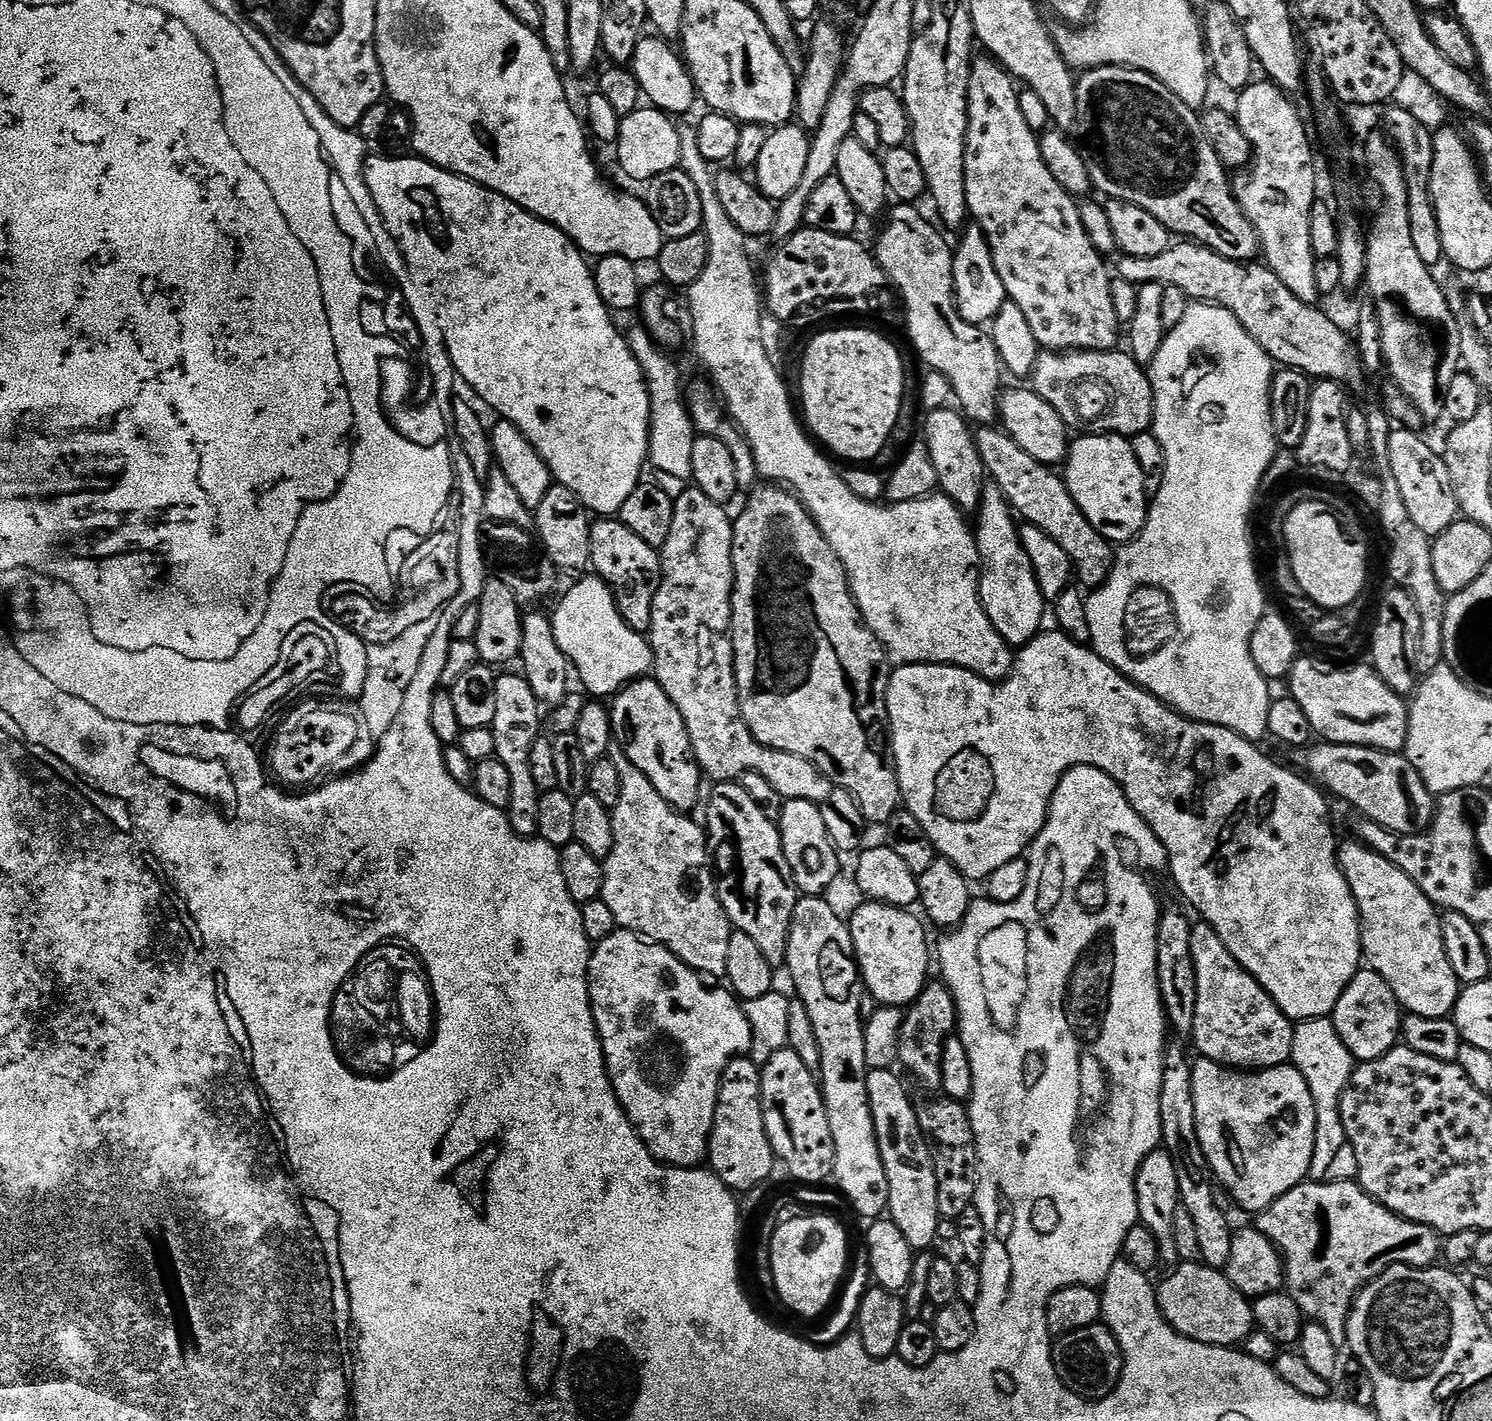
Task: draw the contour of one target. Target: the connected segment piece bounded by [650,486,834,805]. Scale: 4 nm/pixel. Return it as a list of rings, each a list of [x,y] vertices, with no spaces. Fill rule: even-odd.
[[[695,486],[685,488],[688,489],[681,496],[677,495],[675,497],[674,522],[670,525],[670,535],[666,537],[663,548],[659,549],[660,589],[654,598],[654,614],[652,615],[652,630],[650,633],[654,679],[660,683],[662,690],[666,690],[670,702],[674,702],[674,706],[678,706],[678,714],[682,714],[682,722],[686,722],[686,730],[690,734],[690,746],[692,747],[694,758],[698,762],[701,773],[709,781],[736,782],[739,781],[740,777],[746,775],[747,772],[753,772],[754,774],[762,774],[762,778],[766,778],[766,782],[770,782],[770,786],[774,786],[774,790],[778,790],[778,794],[782,794],[785,800],[805,800],[806,802],[814,802],[821,805],[826,798],[830,798],[832,793],[834,786],[830,782],[830,778],[826,778],[826,774],[822,774],[822,770],[818,770],[818,766],[814,766],[814,762],[806,762],[806,758],[798,758],[798,754],[786,754],[782,750],[774,750],[773,748],[762,746],[762,742],[758,742],[758,738],[754,738],[754,734],[750,734],[750,730],[742,718],[740,699],[736,689],[736,659],[732,649],[732,592],[736,588],[734,558],[732,557],[732,551],[734,550],[732,526],[734,520],[731,515],[728,517],[729,509],[725,505],[718,502],[710,502],[710,498],[706,498],[706,494],[702,494],[700,488]]]

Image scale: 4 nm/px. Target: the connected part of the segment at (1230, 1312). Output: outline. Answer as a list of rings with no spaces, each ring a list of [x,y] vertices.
[[[1184,1262],[1166,1276],[1156,1288],[1156,1301],[1164,1321],[1178,1334],[1215,1348],[1236,1348],[1256,1328],[1252,1300],[1239,1292],[1221,1269],[1203,1262]]]

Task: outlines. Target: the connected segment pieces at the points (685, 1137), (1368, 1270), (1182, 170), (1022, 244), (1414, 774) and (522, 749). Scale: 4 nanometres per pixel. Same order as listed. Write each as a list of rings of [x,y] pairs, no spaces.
[[[618,930],[610,938],[599,941],[592,949],[592,957],[588,963],[588,989],[590,990],[590,1002],[596,1029],[600,1035],[600,1041],[604,1047],[604,1057],[608,1067],[608,1076],[612,1079],[612,1088],[616,1097],[632,1127],[642,1138],[642,1142],[650,1150],[653,1161],[661,1164],[669,1164],[671,1168],[698,1168],[707,1161],[708,1139],[714,1126],[714,1114],[718,1106],[718,1094],[720,1093],[720,1079],[724,1077],[726,1066],[732,1060],[744,1058],[752,1051],[752,1031],[750,1022],[744,1013],[743,1003],[731,991],[720,988],[707,988],[705,981],[661,944],[653,944],[639,936],[635,932]]]
[[[1328,1180],[1327,1182],[1305,1182],[1299,1184],[1294,1190],[1282,1194],[1282,1198],[1275,1200],[1265,1212],[1259,1213],[1255,1217],[1254,1227],[1266,1238],[1270,1238],[1272,1245],[1284,1257],[1284,1274],[1288,1295],[1294,1298],[1294,1302],[1298,1302],[1298,1306],[1304,1311],[1305,1317],[1309,1321],[1320,1324],[1326,1330],[1326,1334],[1330,1334],[1330,1342],[1334,1342],[1338,1346],[1347,1345],[1348,1316],[1352,1313],[1352,1304],[1355,1302],[1356,1297],[1360,1295],[1360,1291],[1371,1280],[1378,1278],[1388,1268],[1393,1268],[1395,1264],[1405,1264],[1411,1268],[1431,1268],[1442,1256],[1442,1237],[1440,1233],[1435,1232],[1430,1226],[1419,1224],[1418,1222],[1407,1220],[1398,1214],[1394,1214],[1389,1208],[1378,1203],[1370,1194],[1366,1194],[1359,1183],[1350,1180]]]
[[[1123,66],[1089,68],[1076,80],[1076,88],[1077,124],[1074,132],[1078,137],[1080,157],[1086,162],[1086,170],[1092,179],[1092,187],[1097,193],[1100,191],[1104,198],[1125,200],[1134,206],[1142,206],[1142,210],[1154,214],[1154,218],[1158,218],[1158,222],[1162,222],[1162,226],[1166,226],[1169,233],[1176,235],[1177,232],[1180,235],[1177,237],[1187,238],[1189,241],[1198,244],[1205,244],[1206,247],[1214,249],[1218,254],[1222,254],[1226,258],[1241,262],[1252,262],[1257,259],[1262,247],[1256,235],[1256,230],[1248,221],[1243,210],[1240,209],[1240,203],[1236,201],[1234,188],[1230,183],[1229,169],[1224,167],[1224,163],[1218,158],[1210,138],[1204,133],[1204,126],[1197,109],[1186,106],[1186,102],[1182,102],[1182,98],[1175,96],[1161,80],[1154,78],[1149,72],[1139,72],[1137,68],[1125,68]]]
[[[977,55],[972,61],[970,78],[968,79],[968,141],[966,142],[966,202],[968,215],[986,234],[990,242],[990,250],[994,254],[994,266],[998,266],[998,275],[1002,278],[1002,286],[1006,286],[1006,294],[1011,303],[1017,304],[1030,321],[1030,330],[1034,330],[1034,338],[1038,338],[1041,349],[1050,352],[1111,352],[1122,340],[1122,325],[1118,314],[1114,314],[1114,298],[1112,297],[1113,277],[1108,276],[1108,268],[1104,265],[1105,257],[1090,242],[1090,234],[1086,234],[1086,226],[1082,226],[1080,208],[1069,192],[1062,190],[1058,182],[1054,182],[1054,174],[1046,170],[1046,162],[1042,162],[1042,150],[1037,133],[1026,126],[1026,117],[1022,114],[1018,84],[1007,69],[1001,67],[1000,61],[991,55]]]
[[[1316,742],[1307,748],[1293,748],[1291,763],[1297,769],[1308,768],[1307,775],[1333,797],[1357,808],[1365,820],[1373,820],[1391,832],[1415,836],[1430,824],[1430,793],[1418,770],[1400,752],[1380,752],[1376,748],[1359,748],[1353,744]]]
[[[522,674],[497,675],[494,699],[496,710],[491,729],[494,734],[495,759],[500,760],[502,766],[506,766],[512,783],[510,806],[506,809],[508,821],[517,834],[532,838],[538,833],[538,802],[542,793],[534,782],[534,774],[530,774],[530,750],[534,750],[534,742],[542,736],[540,732],[542,705],[534,690],[530,690],[530,682]]]

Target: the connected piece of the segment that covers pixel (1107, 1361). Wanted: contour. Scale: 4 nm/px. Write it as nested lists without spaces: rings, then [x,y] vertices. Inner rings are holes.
[[[1103,1322],[1059,1337],[1052,1345],[1052,1361],[1060,1381],[1083,1400],[1105,1400],[1115,1390],[1120,1371],[1124,1369],[1120,1343],[1111,1328]]]

